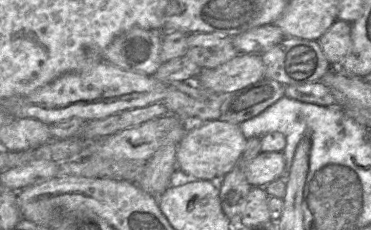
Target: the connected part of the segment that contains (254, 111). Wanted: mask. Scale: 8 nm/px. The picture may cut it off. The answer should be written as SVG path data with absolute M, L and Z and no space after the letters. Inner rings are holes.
M263 78L246 88L226 94L220 120L239 125L252 119L285 97L284 89L281 83Z

